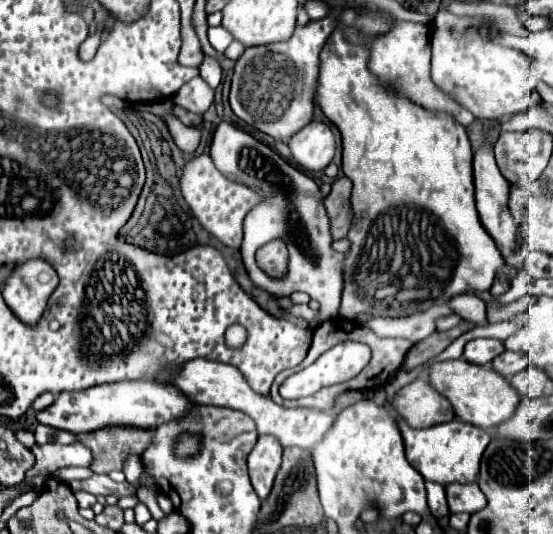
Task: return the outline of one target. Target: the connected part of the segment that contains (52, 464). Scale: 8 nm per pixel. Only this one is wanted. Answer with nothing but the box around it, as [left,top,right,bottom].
[25,442,93,480]

